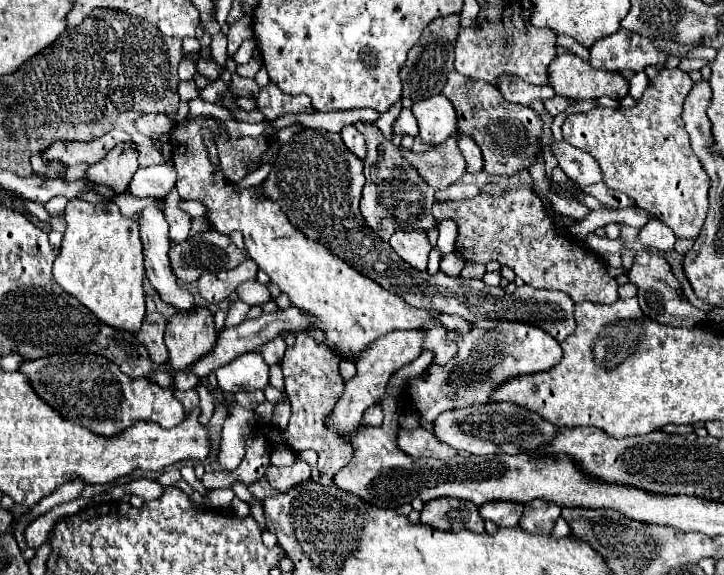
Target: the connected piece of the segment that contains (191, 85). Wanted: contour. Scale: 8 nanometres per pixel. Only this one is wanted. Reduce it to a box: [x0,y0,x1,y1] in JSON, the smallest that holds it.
[179,80,199,100]

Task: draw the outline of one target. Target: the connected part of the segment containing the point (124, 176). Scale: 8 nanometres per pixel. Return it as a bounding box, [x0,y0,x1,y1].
[87,142,139,192]

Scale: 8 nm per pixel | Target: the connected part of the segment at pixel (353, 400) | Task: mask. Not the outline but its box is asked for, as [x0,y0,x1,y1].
[325,328,427,436]

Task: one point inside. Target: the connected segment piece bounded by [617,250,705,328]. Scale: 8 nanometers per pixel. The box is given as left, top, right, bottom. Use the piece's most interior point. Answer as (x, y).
(660, 295)

